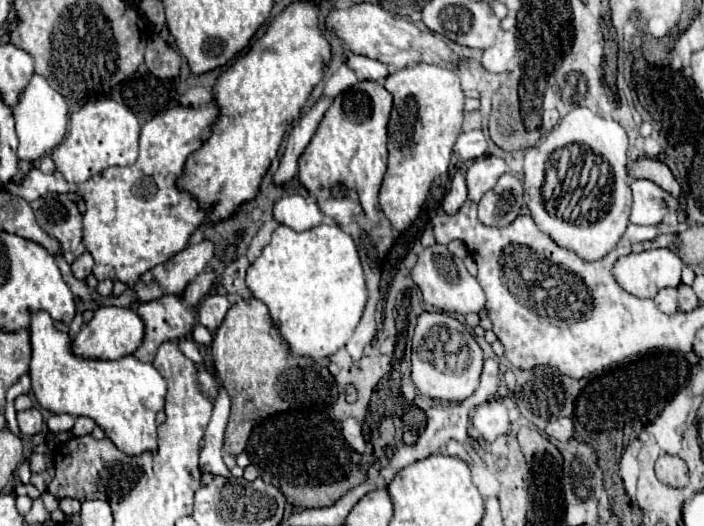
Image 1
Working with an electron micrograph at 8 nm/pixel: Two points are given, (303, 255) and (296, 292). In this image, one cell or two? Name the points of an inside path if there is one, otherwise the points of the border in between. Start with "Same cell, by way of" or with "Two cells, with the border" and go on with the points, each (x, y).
Same cell, by way of (306, 274)

